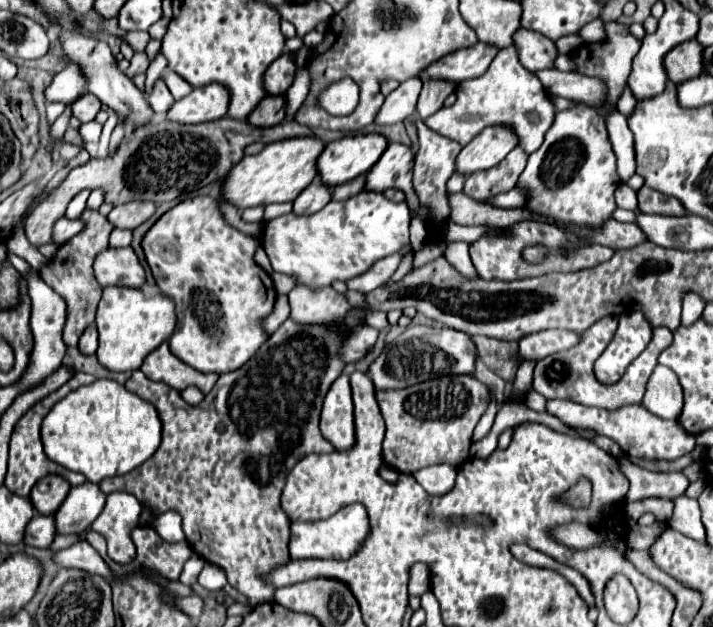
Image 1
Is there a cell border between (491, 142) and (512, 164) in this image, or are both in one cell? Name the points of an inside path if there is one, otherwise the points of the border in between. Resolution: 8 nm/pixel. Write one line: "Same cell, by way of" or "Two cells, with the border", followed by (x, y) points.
Two cells, with the border (467, 175), (487, 170), (499, 164), (519, 145)

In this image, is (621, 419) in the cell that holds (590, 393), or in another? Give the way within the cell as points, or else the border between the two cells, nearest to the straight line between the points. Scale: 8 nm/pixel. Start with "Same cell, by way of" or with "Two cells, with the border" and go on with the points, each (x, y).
Two cells, with the border (547, 399), (569, 400), (584, 406), (603, 408), (609, 411), (641, 405)

